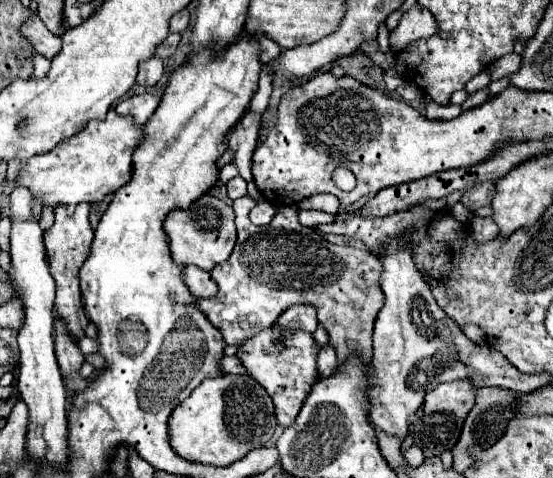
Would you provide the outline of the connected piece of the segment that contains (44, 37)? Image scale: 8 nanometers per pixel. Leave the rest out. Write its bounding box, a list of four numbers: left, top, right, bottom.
[22,17,62,59]

